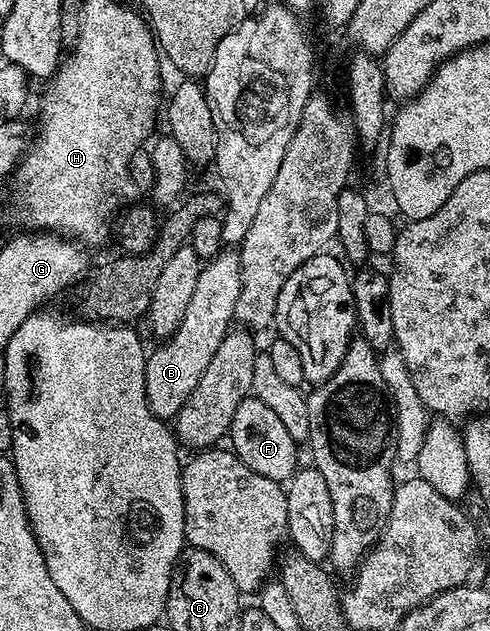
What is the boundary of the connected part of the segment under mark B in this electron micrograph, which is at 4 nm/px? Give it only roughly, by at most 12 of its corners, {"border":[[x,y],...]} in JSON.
{"border":[[239,256],[200,269],[170,338],[147,354],[154,417],[174,419],[232,325]]}

